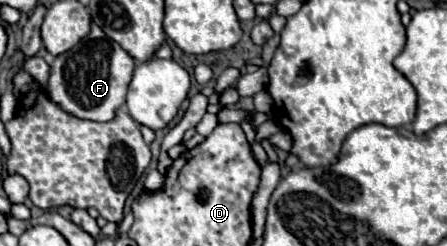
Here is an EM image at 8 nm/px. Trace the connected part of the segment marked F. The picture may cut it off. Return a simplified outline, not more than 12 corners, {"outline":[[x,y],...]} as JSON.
{"outline":[[99,26],[53,60],[45,90],[71,116],[109,122],[135,60]]}

